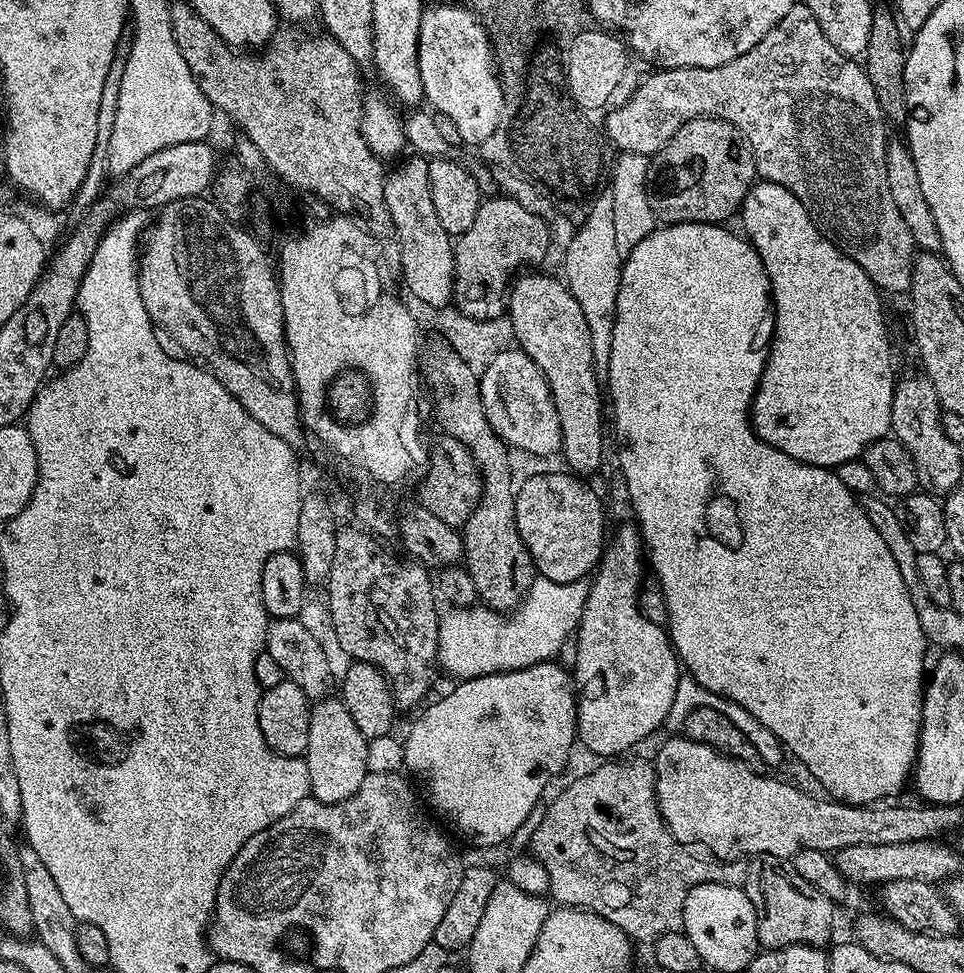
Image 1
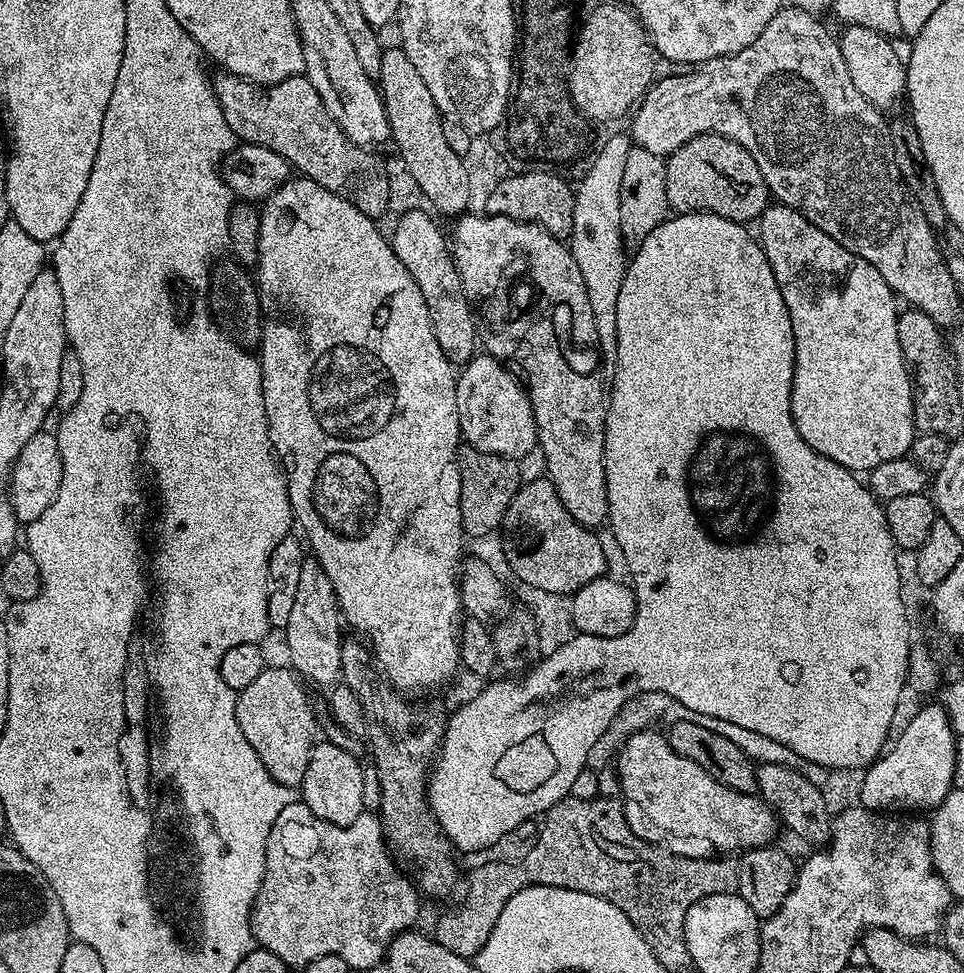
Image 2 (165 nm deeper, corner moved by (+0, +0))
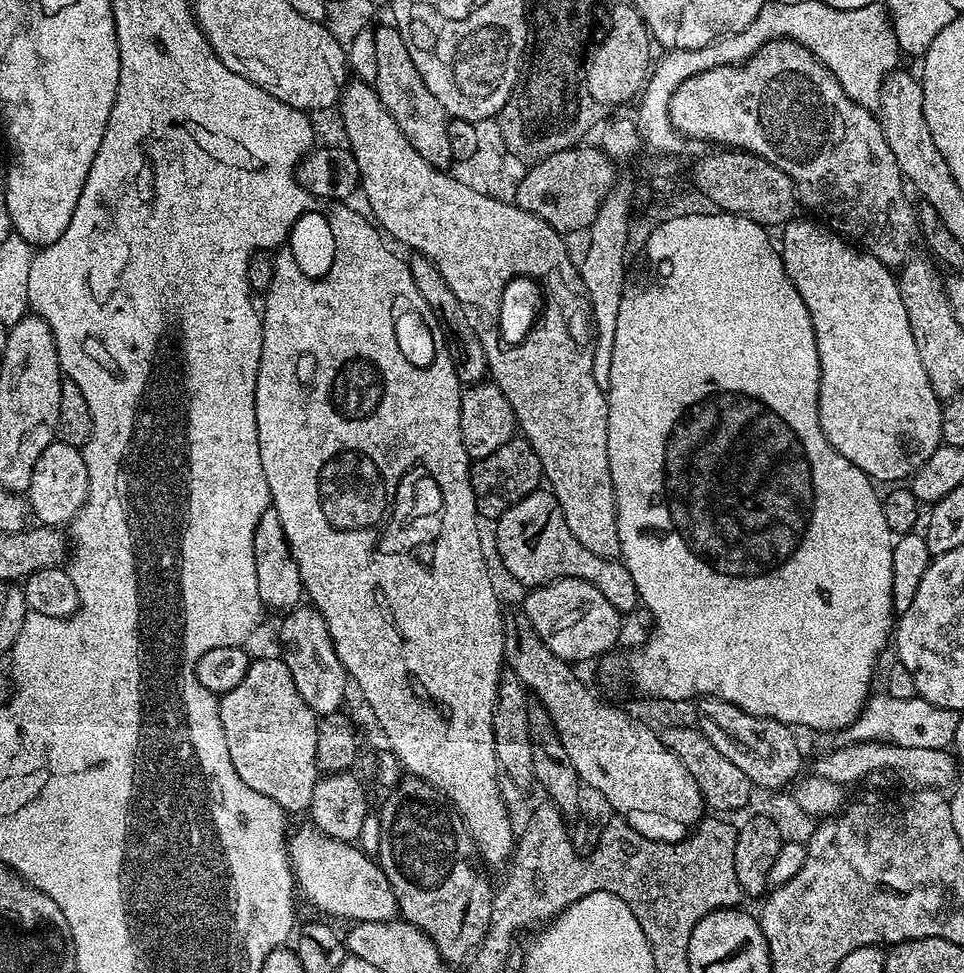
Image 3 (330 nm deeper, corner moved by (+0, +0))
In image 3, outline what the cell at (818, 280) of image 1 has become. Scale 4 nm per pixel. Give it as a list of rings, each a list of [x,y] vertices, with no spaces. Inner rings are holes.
[[[793,218],[783,225],[784,232],[778,236],[778,251],[782,262],[786,266],[786,274],[790,282],[802,294],[802,302],[806,302],[806,310],[810,310],[810,320],[814,322],[814,336],[818,342],[818,358],[820,359],[820,393],[818,394],[818,414],[820,425],[834,450],[842,454],[842,458],[850,458],[858,470],[862,470],[873,482],[880,480],[896,480],[892,482],[904,482],[916,475],[916,471],[938,450],[941,446],[942,434],[942,401],[932,388],[930,378],[926,374],[926,366],[922,366],[922,358],[918,358],[918,346],[914,342],[914,334],[910,334],[910,318],[906,314],[906,306],[902,303],[900,293],[900,281],[894,275],[893,269],[878,258],[874,258],[869,252],[861,250],[857,245],[847,241],[838,232],[815,219],[800,220]]]

